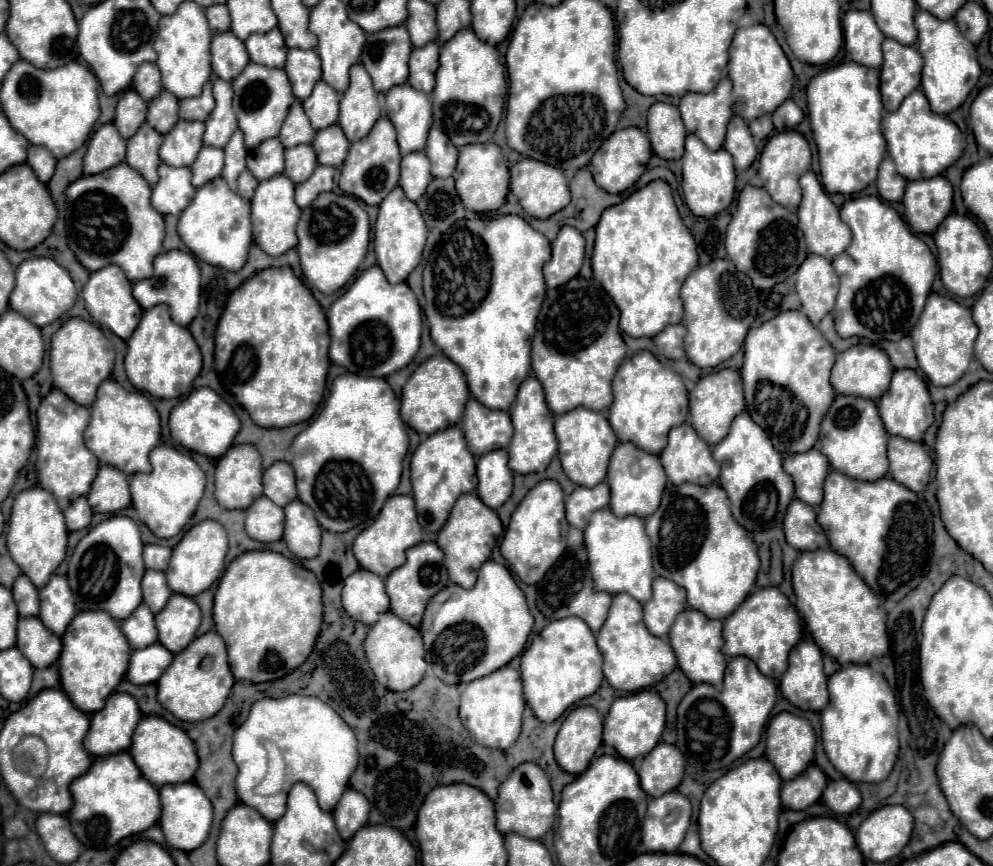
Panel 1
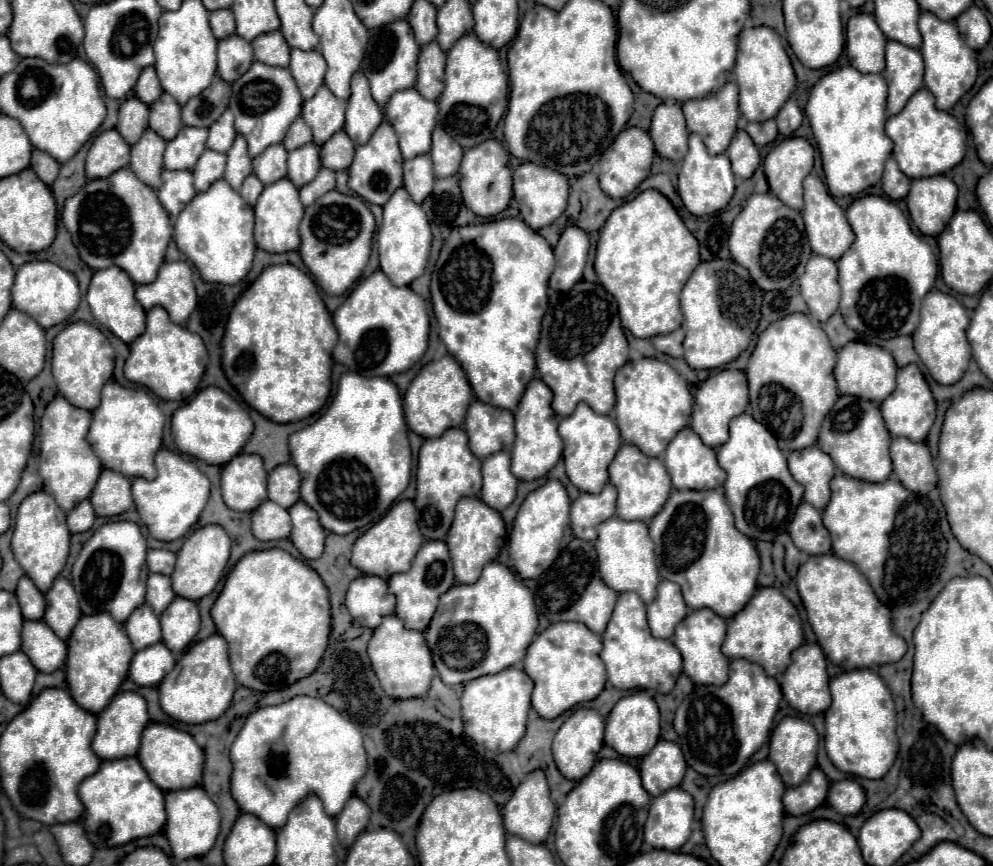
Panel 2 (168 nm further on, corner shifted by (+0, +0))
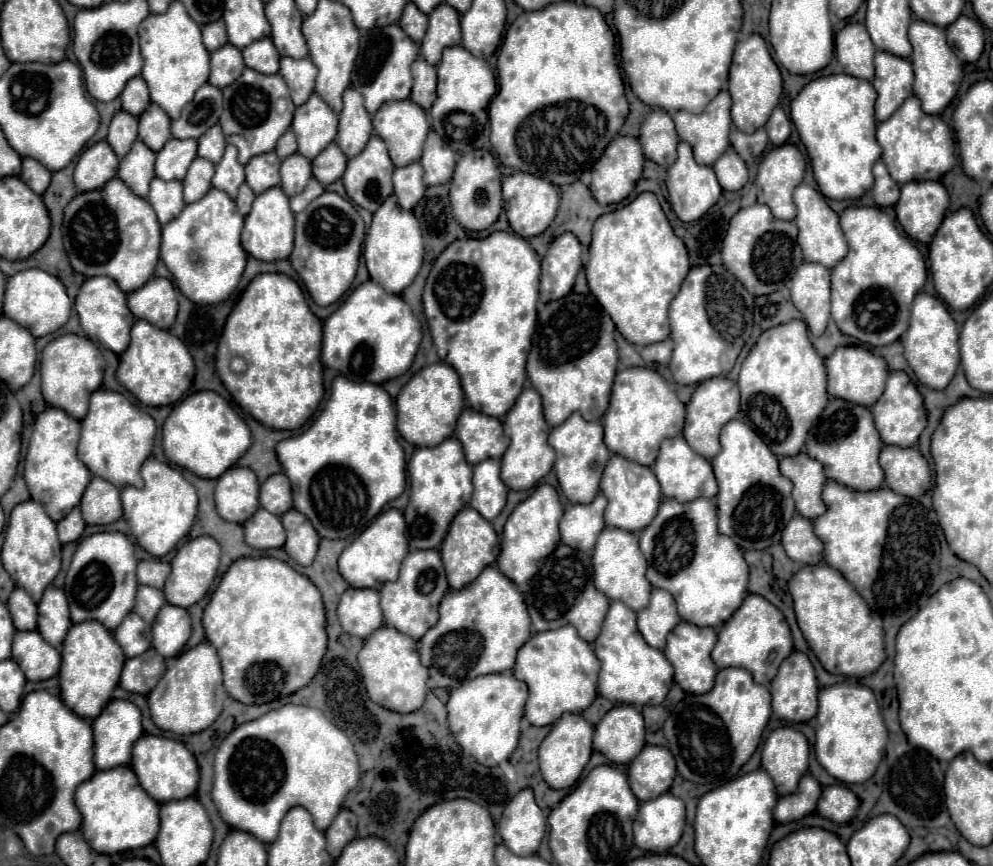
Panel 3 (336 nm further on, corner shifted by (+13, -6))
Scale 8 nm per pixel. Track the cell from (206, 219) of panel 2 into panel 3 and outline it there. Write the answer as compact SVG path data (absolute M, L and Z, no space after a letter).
M211 188L199 202L187 204L179 218L163 226L161 260L175 276L183 296L199 306L215 306L233 294L247 264L247 252L241 246L241 230L243 216L235 202L217 188Z

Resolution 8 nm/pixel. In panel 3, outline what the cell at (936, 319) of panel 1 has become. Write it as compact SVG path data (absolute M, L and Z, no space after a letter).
M919 292L915 296L913 308L911 308L909 330L905 332L905 338L903 338L903 348L905 348L903 356L921 384L925 384L933 390L947 388L947 384L951 382L951 378L955 376L955 370L959 366L959 342L957 342L957 338L959 338L957 324L951 318L951 314L947 312L945 304L935 296Z

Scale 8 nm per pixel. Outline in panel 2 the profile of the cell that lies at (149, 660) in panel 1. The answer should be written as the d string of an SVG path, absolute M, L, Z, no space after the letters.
M164 642L152 644L134 654L130 664L130 680L138 686L158 686L160 680L174 668L174 656Z

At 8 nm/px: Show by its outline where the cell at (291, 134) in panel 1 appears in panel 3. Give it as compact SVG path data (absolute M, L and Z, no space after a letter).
M287 130L283 134L283 138L279 138L275 154L279 154L279 158L283 160L283 158L287 158L287 156L291 156L295 152L297 152L297 138L295 138L295 134L291 130Z

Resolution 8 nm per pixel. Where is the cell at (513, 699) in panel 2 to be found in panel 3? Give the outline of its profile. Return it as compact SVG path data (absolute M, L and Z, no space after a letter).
M485 674L451 690L447 700L449 728L461 750L483 766L497 766L511 756L519 742L519 722L527 700L525 682L513 674Z

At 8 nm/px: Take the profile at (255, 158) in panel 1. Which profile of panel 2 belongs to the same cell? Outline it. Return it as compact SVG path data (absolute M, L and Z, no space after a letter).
M272 144L272 148L266 148L260 156L252 158L254 174L262 184L272 184L286 176L286 158L286 148L282 144Z

